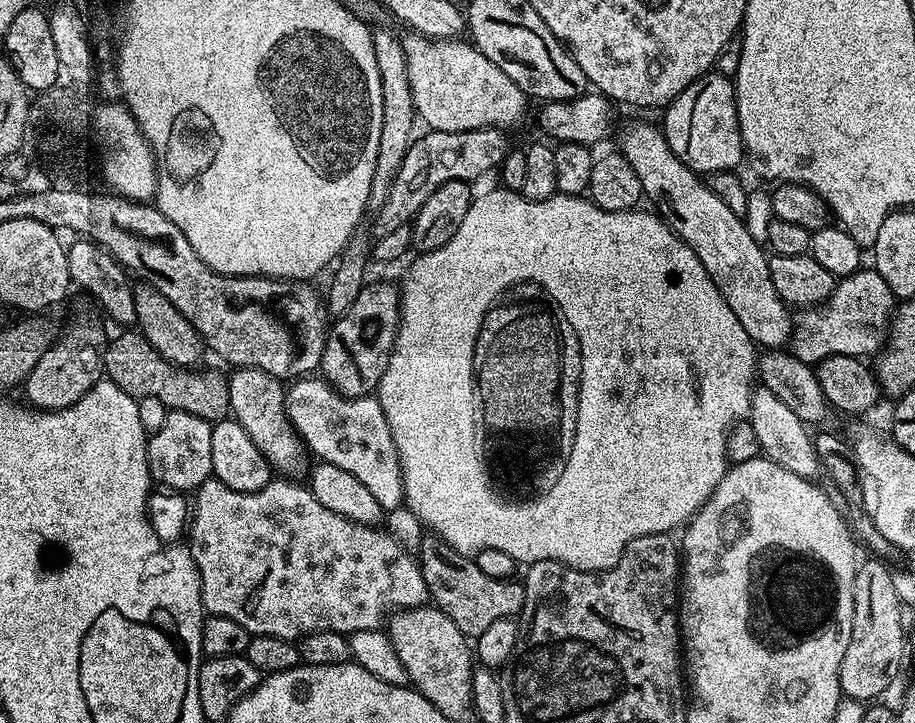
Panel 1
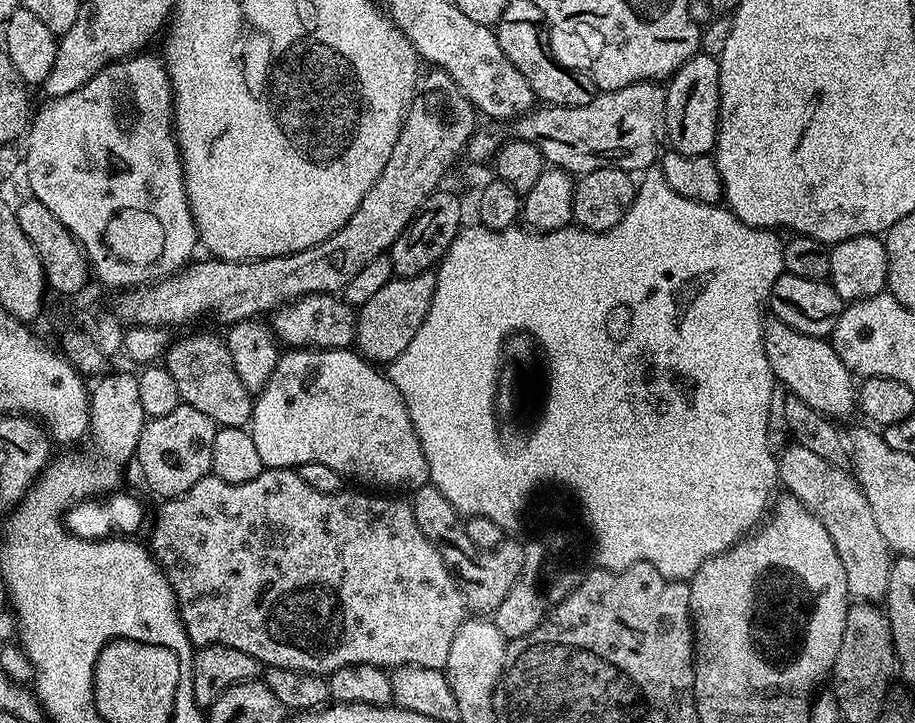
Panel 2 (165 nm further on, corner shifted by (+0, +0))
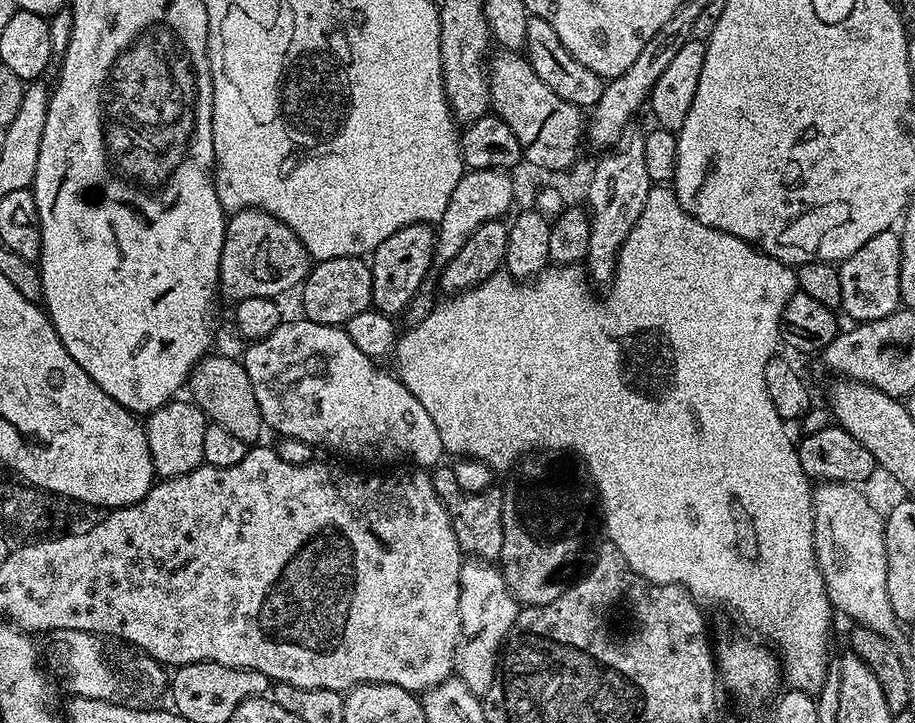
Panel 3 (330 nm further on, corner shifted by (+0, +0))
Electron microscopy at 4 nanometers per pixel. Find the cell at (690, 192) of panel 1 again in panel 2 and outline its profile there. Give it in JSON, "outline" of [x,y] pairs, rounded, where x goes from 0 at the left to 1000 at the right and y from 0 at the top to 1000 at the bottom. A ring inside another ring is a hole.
{"outline":[[[844,440],[835,450],[835,483],[845,521],[851,530],[854,526],[862,537],[860,541],[864,546],[906,578],[919,578],[918,575],[927,575],[931,568],[937,568],[938,531],[933,516],[923,506],[920,495],[916,495],[904,469],[882,465],[861,451],[859,445]]]}

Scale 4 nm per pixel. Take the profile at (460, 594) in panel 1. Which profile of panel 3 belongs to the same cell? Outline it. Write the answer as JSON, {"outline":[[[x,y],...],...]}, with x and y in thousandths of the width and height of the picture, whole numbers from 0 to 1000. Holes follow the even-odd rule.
{"outline":[[[478,645],[471,649],[472,671],[477,687],[487,700],[492,728],[496,733],[496,744],[501,744],[504,765],[530,777],[538,777],[545,770],[549,761],[549,700],[551,683],[545,674],[534,672],[528,680],[510,680],[501,672],[501,661],[496,661],[493,645]]]}

